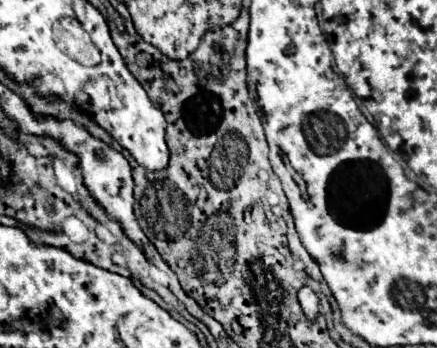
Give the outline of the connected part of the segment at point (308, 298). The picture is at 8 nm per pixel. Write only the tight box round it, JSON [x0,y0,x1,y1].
[298,286,320,320]

